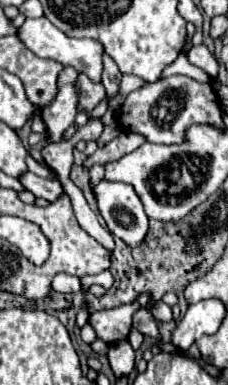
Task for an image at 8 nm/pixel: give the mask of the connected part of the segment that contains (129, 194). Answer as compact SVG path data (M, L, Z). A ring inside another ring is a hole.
M101 181L95 187L99 213L111 235L123 239L129 247L139 247L149 233L149 217L135 189L119 181Z

